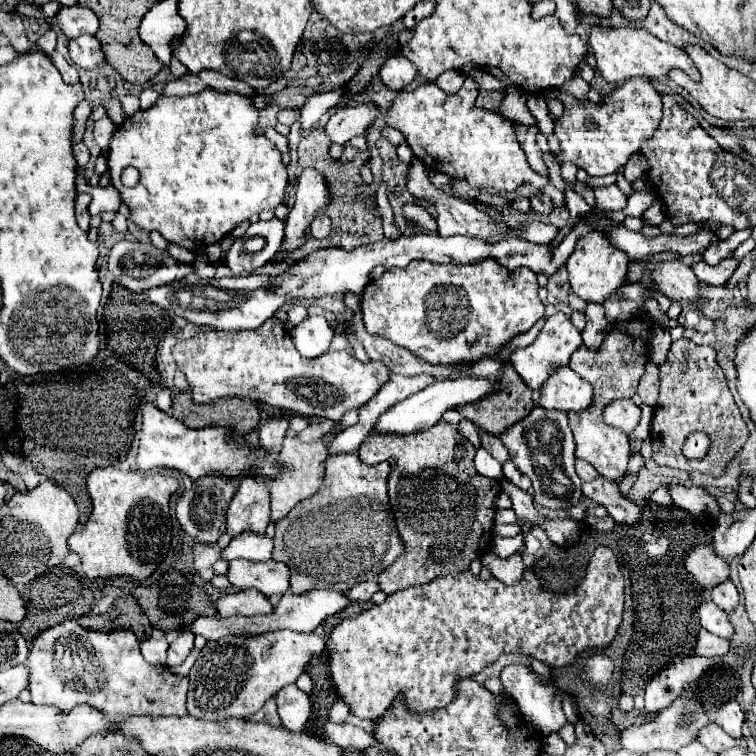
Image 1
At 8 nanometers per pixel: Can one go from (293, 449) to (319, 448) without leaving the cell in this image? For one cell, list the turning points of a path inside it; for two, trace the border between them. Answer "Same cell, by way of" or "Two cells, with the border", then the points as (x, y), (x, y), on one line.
Same cell, by way of (306, 450)

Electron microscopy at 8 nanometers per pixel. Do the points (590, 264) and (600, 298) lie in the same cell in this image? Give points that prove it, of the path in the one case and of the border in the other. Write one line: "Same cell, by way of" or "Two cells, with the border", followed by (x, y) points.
Same cell, by way of (584, 272)

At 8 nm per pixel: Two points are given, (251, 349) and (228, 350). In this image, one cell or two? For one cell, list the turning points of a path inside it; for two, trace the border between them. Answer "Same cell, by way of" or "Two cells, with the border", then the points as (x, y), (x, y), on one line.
Same cell, by way of (238, 351)

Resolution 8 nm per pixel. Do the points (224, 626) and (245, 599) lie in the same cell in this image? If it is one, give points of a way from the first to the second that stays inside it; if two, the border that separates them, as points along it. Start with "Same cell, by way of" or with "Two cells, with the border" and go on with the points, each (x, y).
Two cells, with the border (217, 613), (223, 617), (235, 615), (245, 617), (266, 615), (271, 614), (274, 611), (275, 605)

